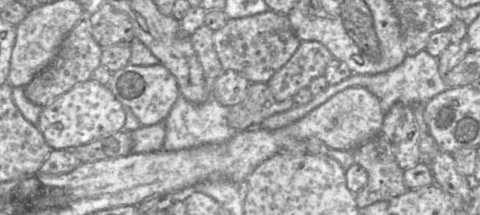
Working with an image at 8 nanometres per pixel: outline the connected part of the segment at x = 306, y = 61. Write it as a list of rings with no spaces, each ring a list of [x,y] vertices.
[[[301,42],[290,60],[266,83],[277,101],[292,99],[300,90],[306,89],[312,80],[324,76],[327,65],[333,60],[329,50],[319,42]]]

